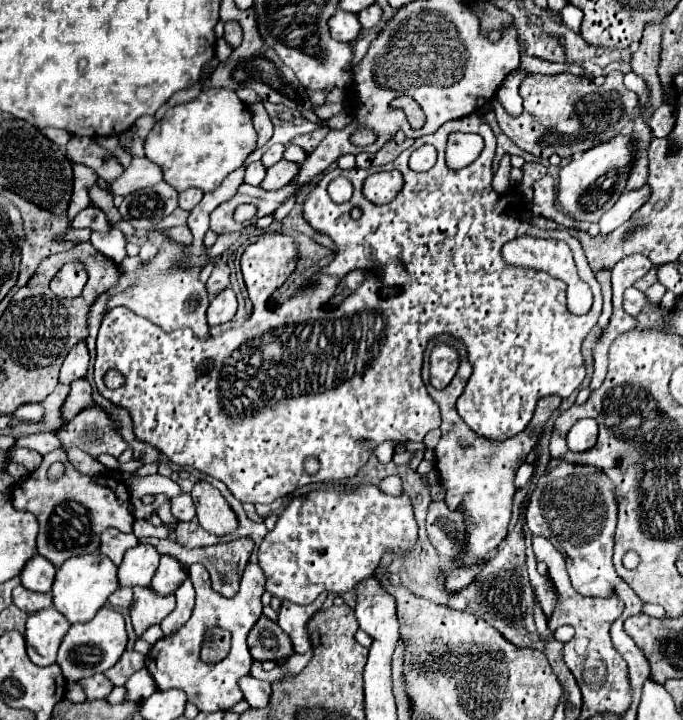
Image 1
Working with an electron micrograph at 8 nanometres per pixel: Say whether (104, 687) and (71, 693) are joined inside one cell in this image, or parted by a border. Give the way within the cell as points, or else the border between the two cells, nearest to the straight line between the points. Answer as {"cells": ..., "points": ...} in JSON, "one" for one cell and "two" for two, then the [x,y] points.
{"cells":"two","points":[[78,682],[80,683],[81,688],[84,690],[87,700]]}

